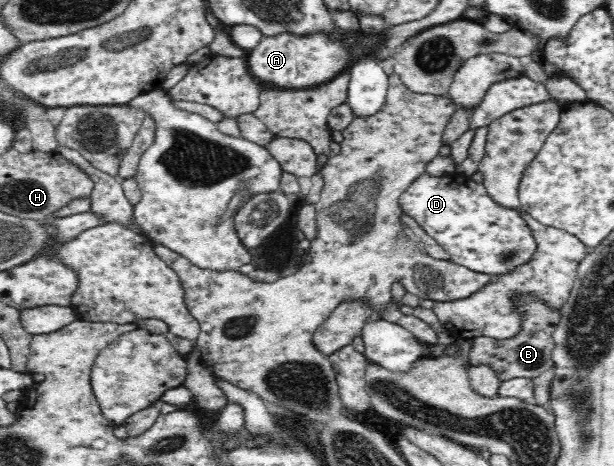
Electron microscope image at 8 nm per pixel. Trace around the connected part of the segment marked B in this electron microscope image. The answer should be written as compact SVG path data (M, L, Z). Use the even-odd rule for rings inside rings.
M533 295L516 297L515 307L521 313L521 326L514 338L499 340L478 336L470 339L469 365L489 365L501 381L518 377L538 377L554 365L551 358L555 346L553 331L561 319L560 312Z

